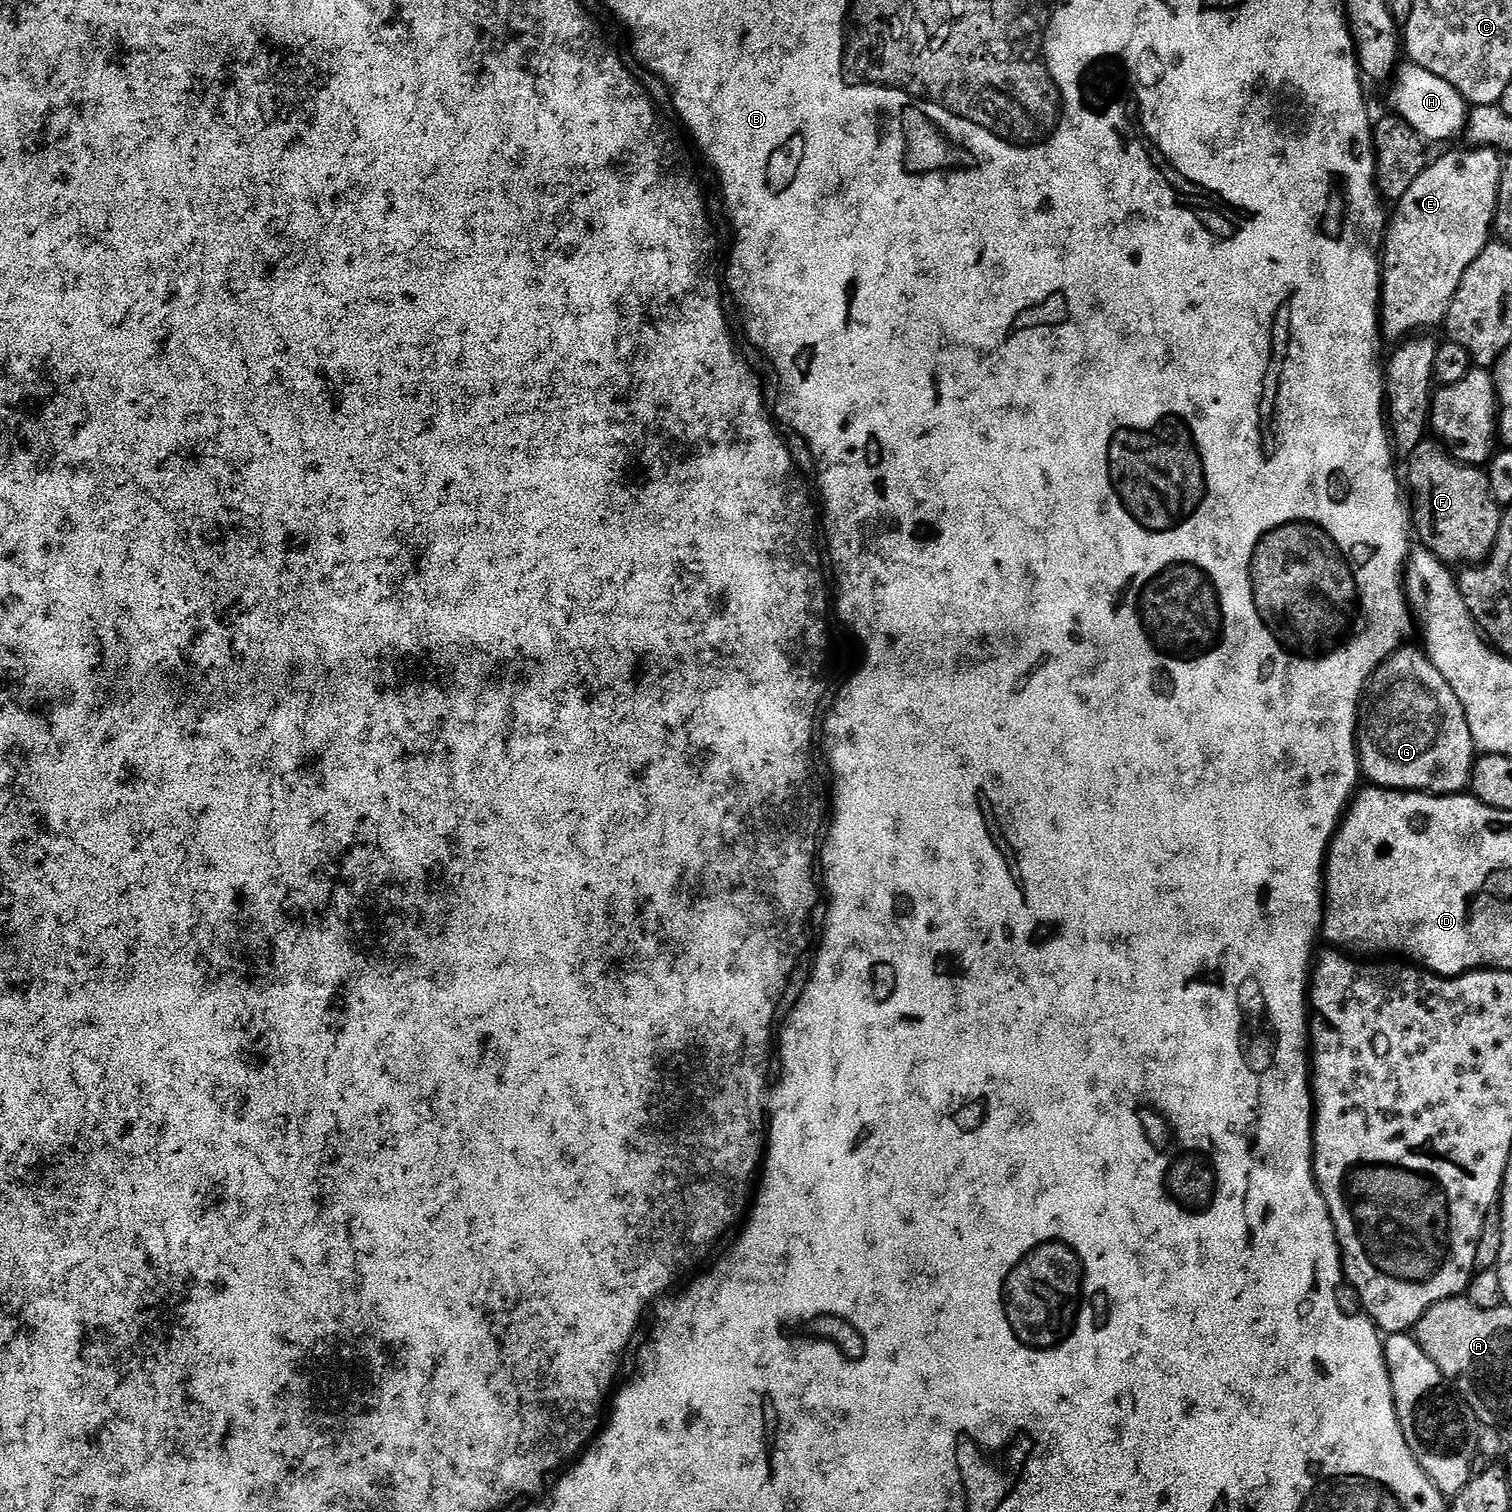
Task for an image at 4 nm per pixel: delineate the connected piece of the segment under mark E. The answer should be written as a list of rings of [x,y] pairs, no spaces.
[[[1472,146],[1467,150],[1469,152],[1448,152],[1445,156],[1438,157],[1437,160],[1435,157],[1428,167],[1422,170],[1422,174],[1418,174],[1418,179],[1415,180],[1414,186],[1410,186],[1410,190],[1406,190],[1406,194],[1402,194],[1402,198],[1395,201],[1394,208],[1396,208],[1396,213],[1394,211],[1391,213],[1382,249],[1382,264],[1384,267],[1382,272],[1382,328],[1383,331],[1384,328],[1388,331],[1388,336],[1392,339],[1392,342],[1399,341],[1409,334],[1419,333],[1421,330],[1432,330],[1435,324],[1443,325],[1445,323],[1450,310],[1450,302],[1462,282],[1462,274],[1466,274],[1470,262],[1474,262],[1474,258],[1478,258],[1478,254],[1482,254],[1482,250],[1489,244],[1490,237],[1493,235],[1496,203],[1498,202],[1498,190],[1502,182],[1504,160],[1501,153],[1494,148]]]

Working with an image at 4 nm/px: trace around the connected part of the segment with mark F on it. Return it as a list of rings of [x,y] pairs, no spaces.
[[[1426,438],[1418,442],[1414,454],[1407,457],[1406,464],[1408,464],[1406,488],[1410,493],[1412,523],[1419,543],[1449,566],[1457,566],[1456,564],[1476,566],[1487,561],[1489,554],[1494,550],[1494,542],[1498,538],[1502,515],[1502,505],[1496,501],[1490,490],[1490,478],[1487,471],[1474,464],[1458,463],[1436,438]]]

